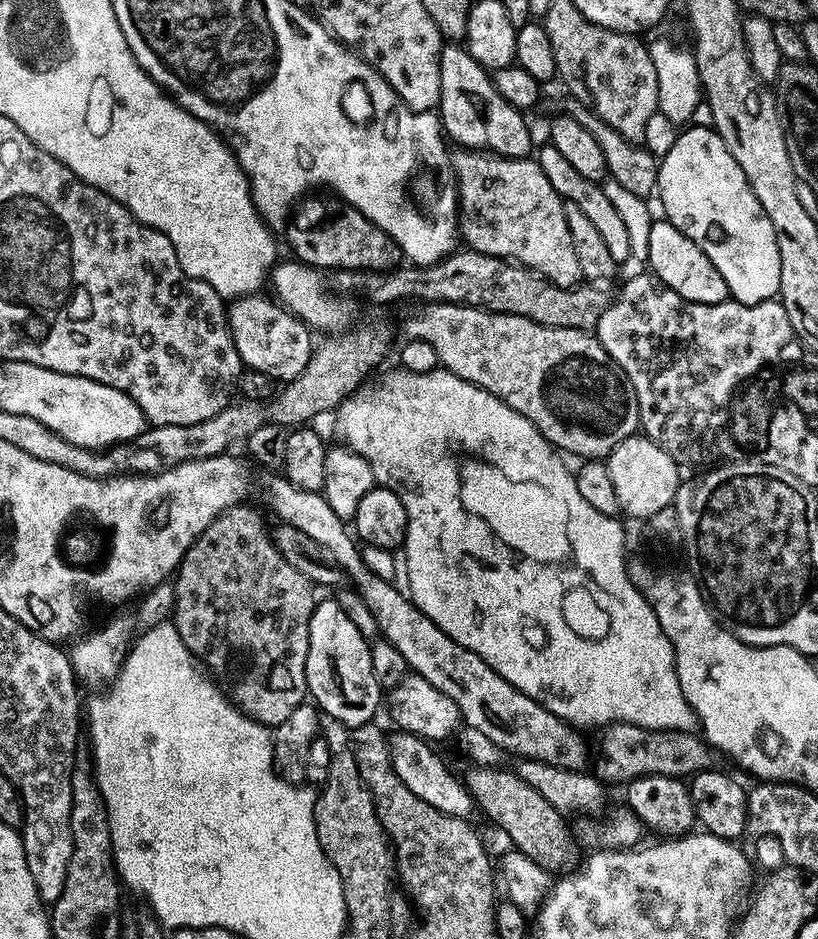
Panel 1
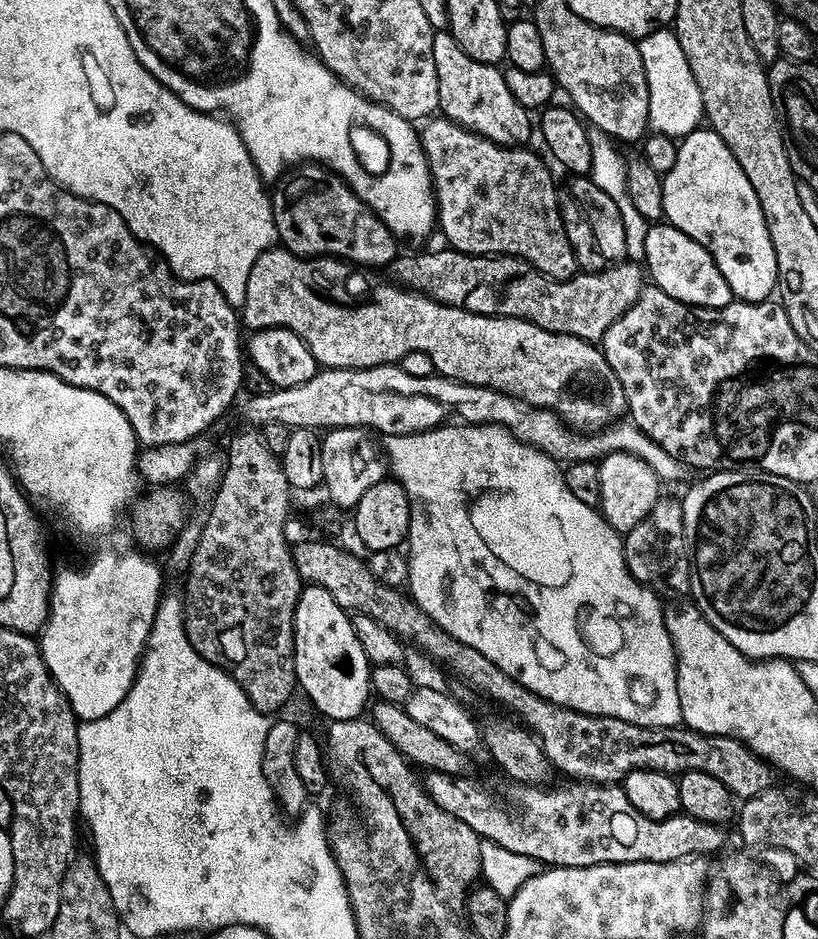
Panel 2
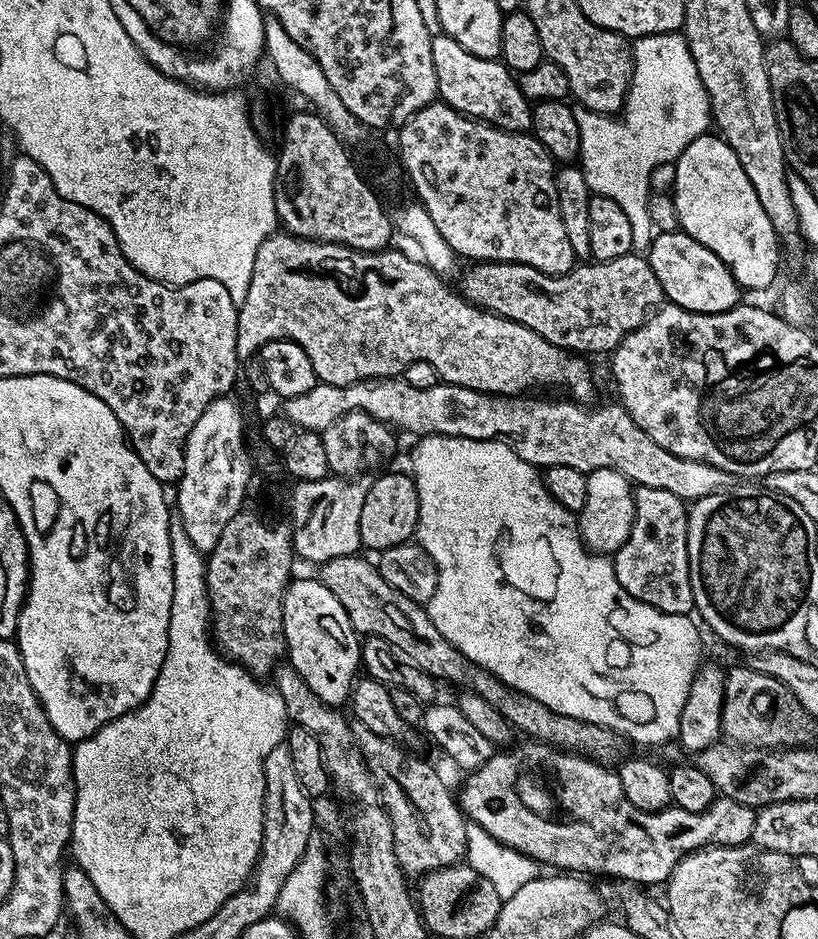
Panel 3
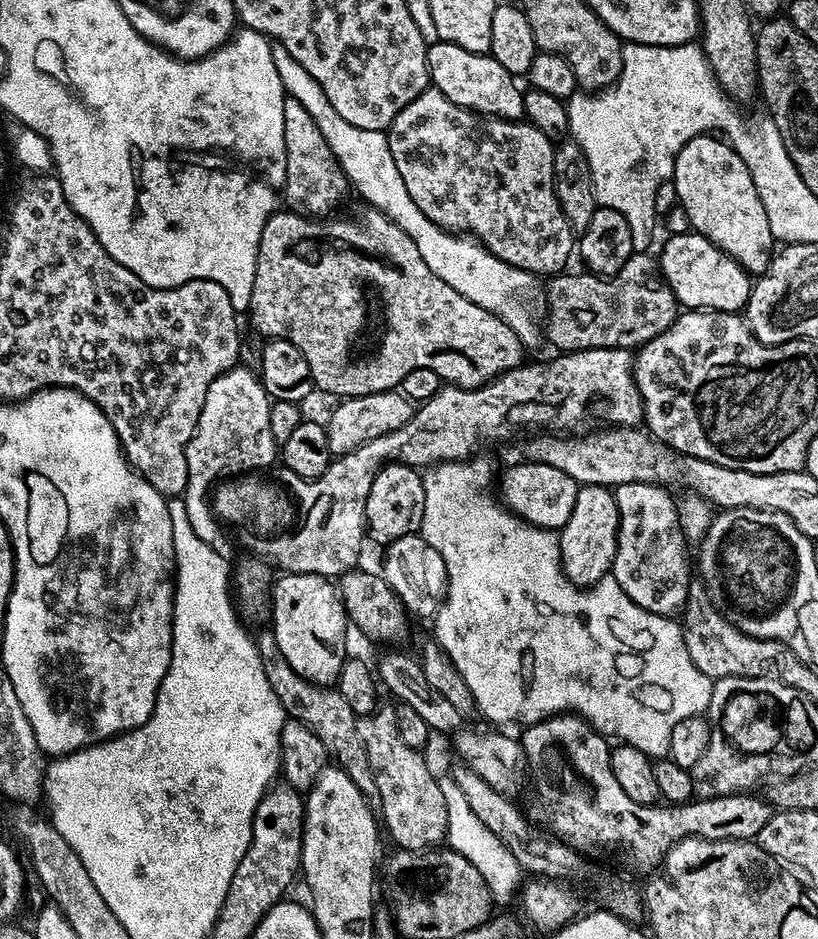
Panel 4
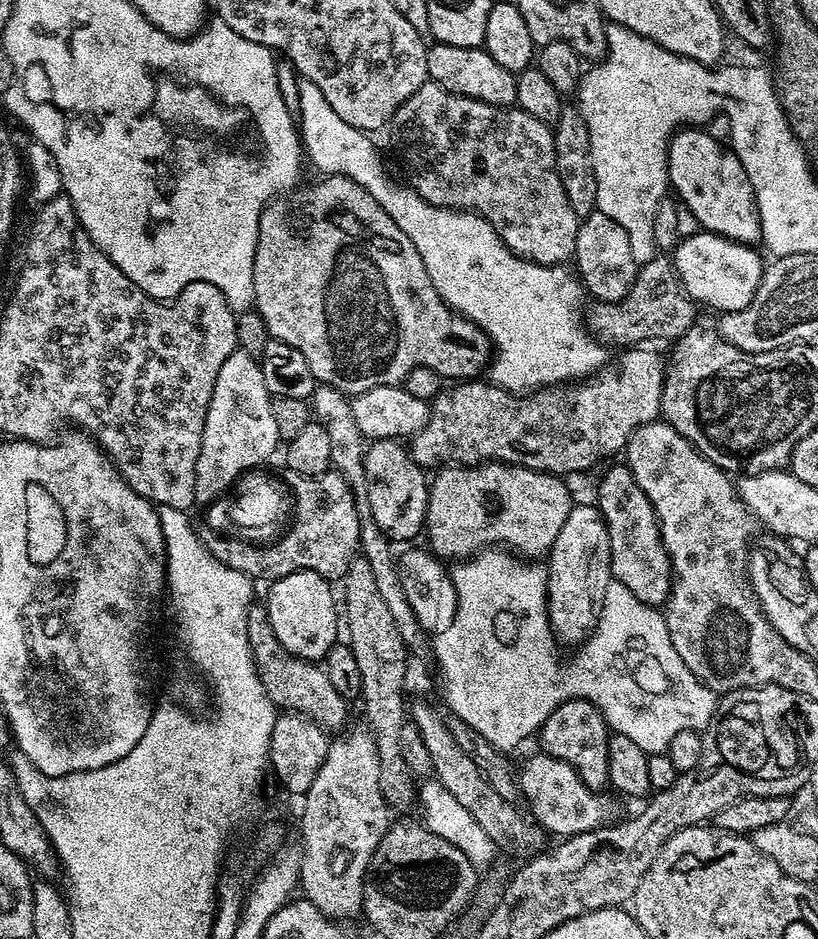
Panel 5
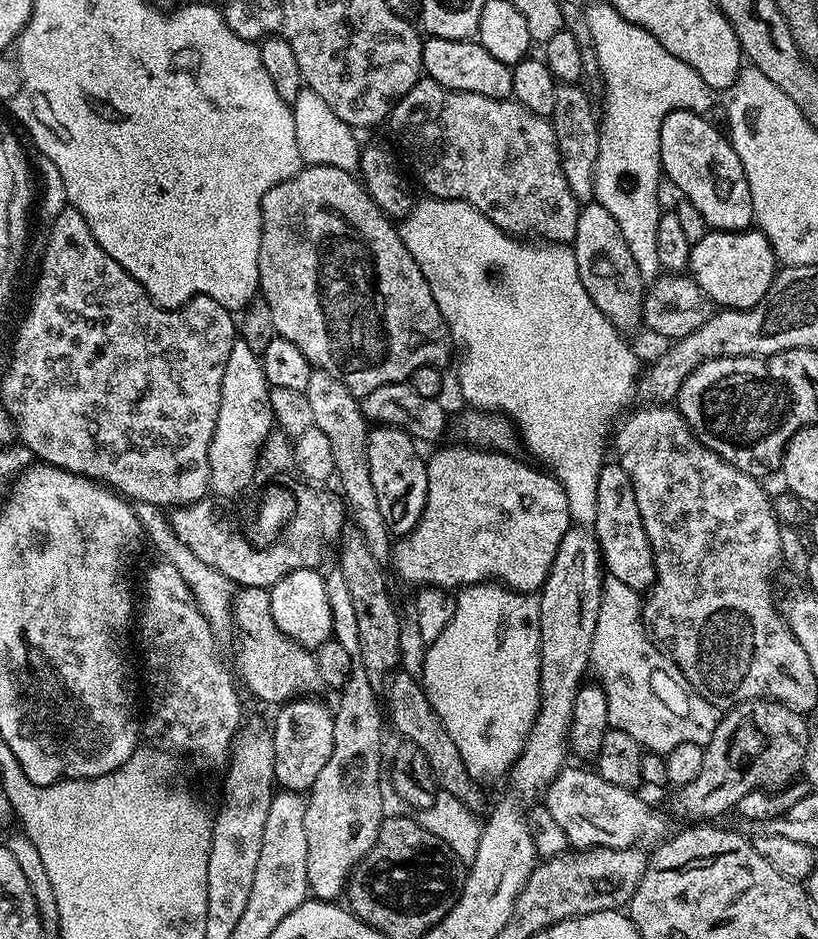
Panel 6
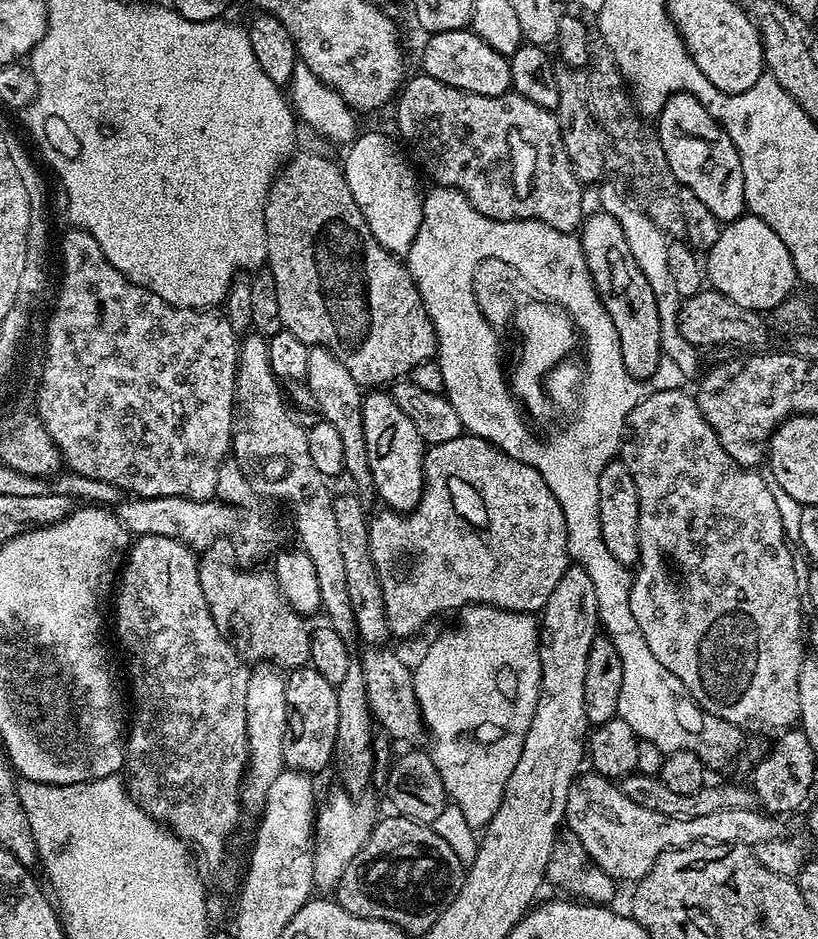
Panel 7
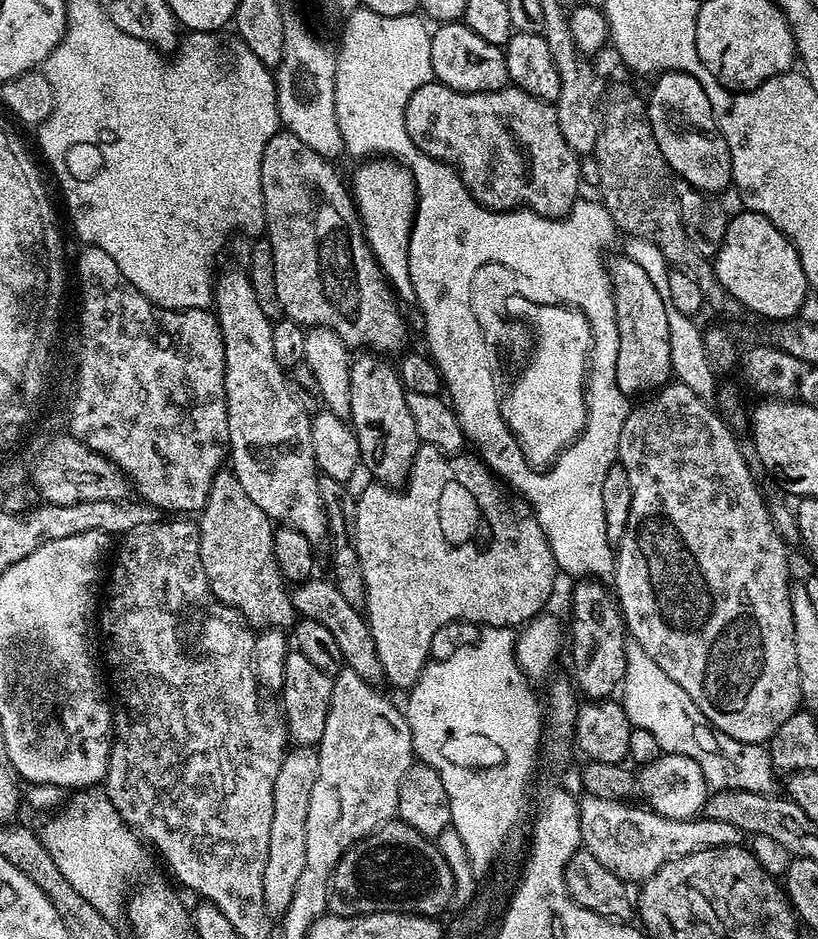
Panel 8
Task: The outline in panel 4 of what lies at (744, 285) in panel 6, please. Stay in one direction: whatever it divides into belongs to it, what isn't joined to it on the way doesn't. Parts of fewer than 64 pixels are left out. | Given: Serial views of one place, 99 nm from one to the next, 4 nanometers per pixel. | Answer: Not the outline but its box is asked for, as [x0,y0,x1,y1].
[658,230,753,313]

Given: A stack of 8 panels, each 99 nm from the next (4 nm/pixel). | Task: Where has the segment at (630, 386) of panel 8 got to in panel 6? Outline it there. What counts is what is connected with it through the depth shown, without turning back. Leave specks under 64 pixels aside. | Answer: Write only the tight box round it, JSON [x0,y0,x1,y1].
[571,202,646,334]

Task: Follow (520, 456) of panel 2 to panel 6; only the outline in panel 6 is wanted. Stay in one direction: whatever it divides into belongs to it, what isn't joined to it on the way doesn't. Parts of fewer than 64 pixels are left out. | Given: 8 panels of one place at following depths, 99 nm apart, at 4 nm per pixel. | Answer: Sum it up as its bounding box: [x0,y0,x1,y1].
[422,582,718,781]

